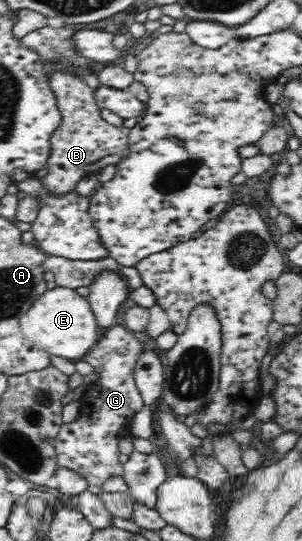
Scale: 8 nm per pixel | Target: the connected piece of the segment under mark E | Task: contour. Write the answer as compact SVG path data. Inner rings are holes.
M50 285L43 295L40 295L33 305L20 317L21 331L25 339L32 342L39 350L45 350L51 355L59 355L69 360L83 357L99 341L99 324L91 309L88 296L80 295L77 290L69 287Z

